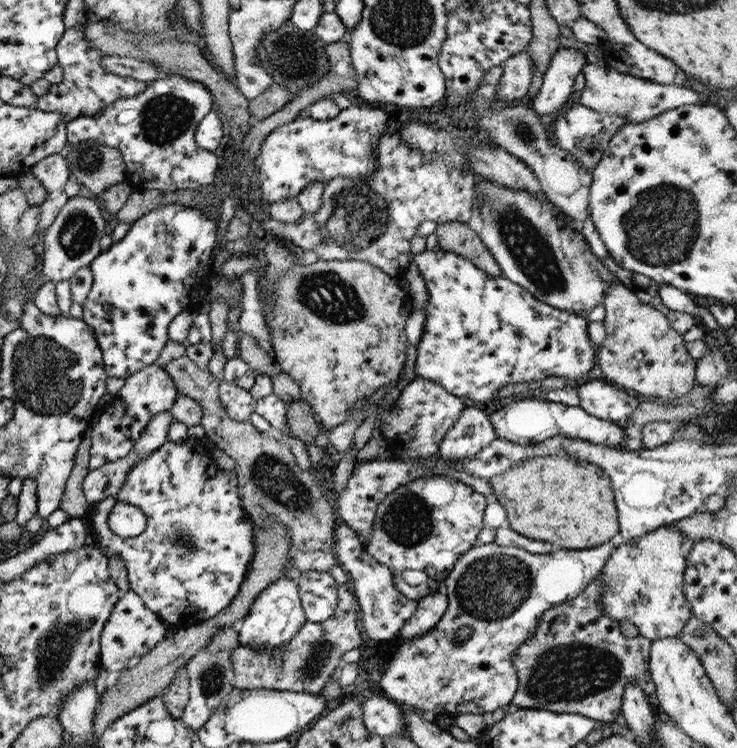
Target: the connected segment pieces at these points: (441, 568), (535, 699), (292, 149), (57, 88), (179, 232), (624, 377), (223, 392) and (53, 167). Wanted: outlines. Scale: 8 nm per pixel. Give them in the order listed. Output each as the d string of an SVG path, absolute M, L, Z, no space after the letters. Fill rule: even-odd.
M421 477L404 485L398 486L390 492L377 505L377 510L370 527L370 534L360 539L362 550L368 559L373 558L380 565L387 566L391 570L391 580L395 584L395 590L409 598L419 600L427 594L433 594L442 589L446 574L449 574L455 561L476 542L479 532L484 528L482 517L486 507L482 494L475 492L465 483L449 477ZM405 570L422 570L425 572L425 580L417 586L410 586L403 579Z
M598 573L585 586L581 594L545 610L539 616L533 634L525 639L525 642L521 642L517 650L513 650L511 662L516 670L518 683L510 706L579 714L598 721L615 720L615 716L621 716L619 711L625 684L635 682L646 696L653 694L655 690L648 674L649 648L650 641L647 638L643 638L641 634L633 638L625 638L619 630L619 622L611 620L601 612Z
M360 101L356 105L349 105L347 108L341 109L331 119L295 118L291 122L277 126L263 139L256 159L259 168L257 180L260 185L261 198L269 204L281 202L287 198L298 198L301 190L317 182L321 182L324 187L325 183L330 182L330 179L369 177L369 174L375 170L377 138L389 132L392 122L394 122L394 116L387 113L383 107L374 107Z
M73 26L65 29L62 38L55 46L57 64L62 68L61 82L51 85L47 92L37 96L35 109L41 112L59 112L61 122L67 124L69 120L81 115L92 115L95 112L105 109L105 106L113 103L117 98L132 97L139 94L147 83L133 80L133 78L121 78L117 74L105 72L105 68L99 64L99 59L105 56L98 49L88 46L82 41L84 26Z
M169 203L131 223L125 236L101 251L89 264L92 283L82 304L81 320L91 328L102 352L107 377L127 379L130 374L155 362L167 342L171 319L191 302L202 302L208 291L208 264L216 243L215 221L197 208Z
M617 278L611 280L609 288L605 290L602 305L605 309L602 319L605 338L598 346L596 366L599 372L603 372L604 381L638 395L640 399L659 397L674 400L687 394L695 382L696 360L687 353L682 335L669 326L665 315L651 305L644 305Z
M233 382L218 383L217 395L227 417L235 422L247 422L249 415L254 412L255 402L250 393Z
M60 153L45 156L31 167L32 176L47 190L43 202L39 203L39 223L35 231L44 231L57 215L57 211L65 205L68 196L64 185L71 178L67 161ZM42 230L42 231L41 231Z

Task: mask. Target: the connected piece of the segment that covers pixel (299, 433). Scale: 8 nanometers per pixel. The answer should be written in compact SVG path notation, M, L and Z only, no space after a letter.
M305 401L291 402L287 406L286 430L291 433L291 437L297 437L303 444L309 444L313 443L312 439L319 431L322 430L327 434L327 430L313 419L314 413Z

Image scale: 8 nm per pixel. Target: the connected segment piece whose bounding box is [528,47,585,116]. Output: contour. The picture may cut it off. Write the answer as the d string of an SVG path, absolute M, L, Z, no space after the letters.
M559 47L549 60L545 72L543 72L543 78L537 94L528 101L528 105L538 114L546 114L549 116L555 115L559 110L565 108L567 104L567 97L573 92L573 80L575 80L576 74L579 74L585 64L585 58L582 57L582 53L579 50L567 49Z

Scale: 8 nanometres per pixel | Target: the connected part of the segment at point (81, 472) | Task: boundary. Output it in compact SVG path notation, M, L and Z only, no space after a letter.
M86 433L82 437L74 455L74 466L67 477L65 490L63 490L62 494L62 512L65 512L71 518L83 518L85 510L89 506L81 488L83 477L89 472L87 470L89 448L90 438Z

